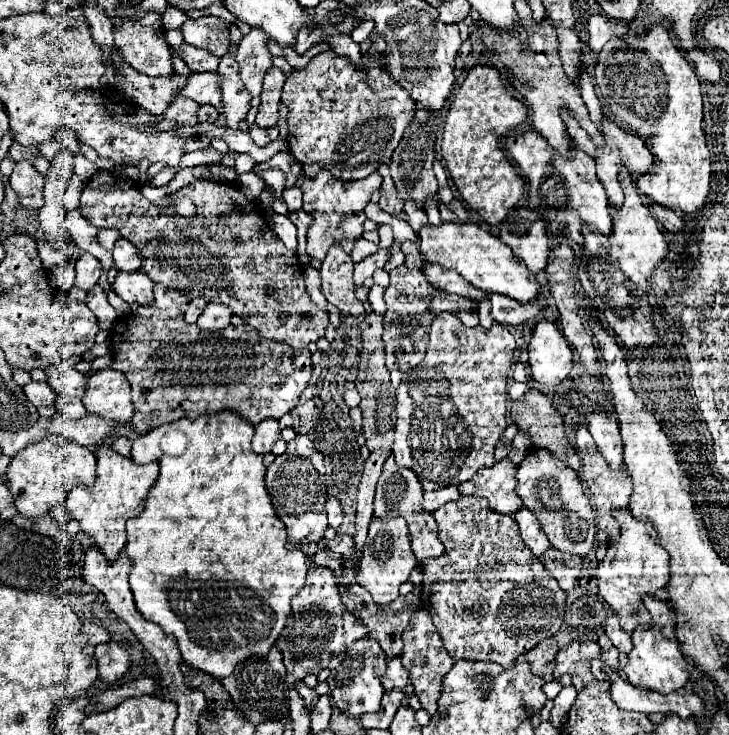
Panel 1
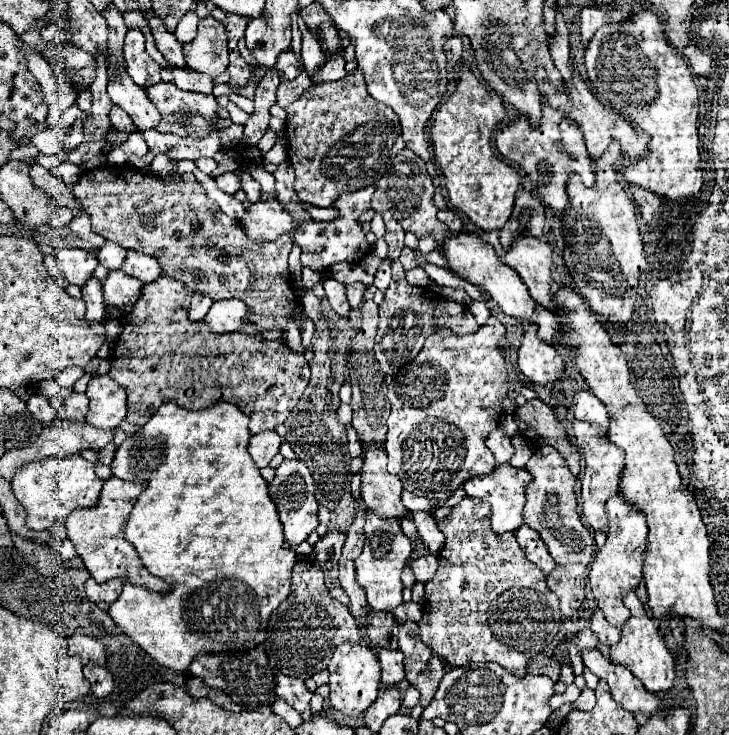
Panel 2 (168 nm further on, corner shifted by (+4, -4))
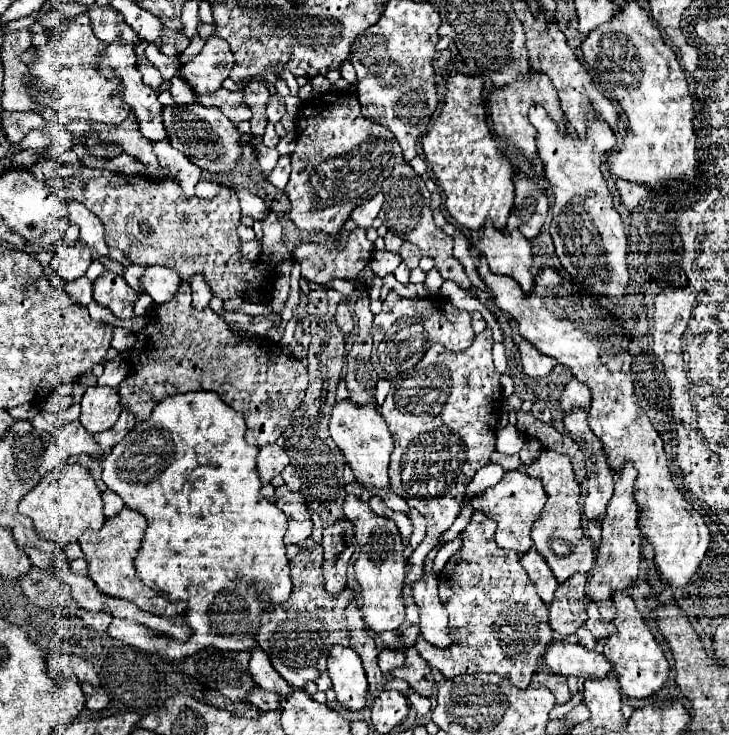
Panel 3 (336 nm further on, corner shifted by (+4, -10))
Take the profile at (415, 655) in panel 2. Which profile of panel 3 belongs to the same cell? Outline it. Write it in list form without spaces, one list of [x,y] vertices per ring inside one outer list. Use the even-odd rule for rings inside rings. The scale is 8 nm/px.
[[[409,646],[405,650],[405,666],[403,668],[395,668],[393,676],[409,682],[409,686],[419,696],[425,696],[425,698],[431,696],[431,690],[433,690],[433,684],[435,684],[435,676],[433,676],[433,670],[431,670],[429,662],[419,656],[415,646]]]

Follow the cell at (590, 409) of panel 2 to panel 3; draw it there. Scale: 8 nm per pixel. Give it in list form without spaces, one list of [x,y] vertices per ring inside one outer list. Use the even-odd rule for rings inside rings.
[[[573,378],[561,394],[561,408],[567,414],[571,414],[573,408],[589,408],[589,406],[591,406],[591,390],[587,390],[583,382]]]

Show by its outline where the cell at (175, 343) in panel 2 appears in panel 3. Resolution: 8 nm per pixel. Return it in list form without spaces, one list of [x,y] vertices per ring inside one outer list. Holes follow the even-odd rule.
[[[187,282],[179,284],[177,294],[169,302],[153,308],[147,324],[137,332],[133,348],[123,356],[129,364],[129,374],[117,386],[117,392],[121,408],[129,410],[137,422],[149,420],[153,408],[167,396],[213,390],[243,414],[247,424],[245,442],[251,446],[265,446],[275,440],[277,445],[284,446],[281,434],[305,398],[309,382],[305,364],[287,356],[277,342],[269,338],[247,338],[247,334],[227,330],[211,308],[203,312],[193,310]]]

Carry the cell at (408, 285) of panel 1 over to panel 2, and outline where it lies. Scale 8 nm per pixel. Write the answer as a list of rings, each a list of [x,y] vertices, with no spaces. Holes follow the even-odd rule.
[[[395,260],[391,284],[385,290],[383,304],[379,306],[379,328],[375,336],[375,358],[379,360],[381,370],[387,370],[387,374],[395,374],[401,366],[409,364],[421,352],[425,338],[439,328],[447,328],[457,336],[463,336],[463,334],[477,332],[479,324],[475,322],[473,314],[465,304],[437,296],[427,288],[411,286],[405,280],[403,264]]]

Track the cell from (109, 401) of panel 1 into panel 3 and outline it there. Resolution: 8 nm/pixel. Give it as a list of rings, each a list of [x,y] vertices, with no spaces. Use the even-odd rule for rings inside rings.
[[[89,386],[81,400],[81,424],[91,432],[109,430],[121,414],[119,394],[109,386]]]

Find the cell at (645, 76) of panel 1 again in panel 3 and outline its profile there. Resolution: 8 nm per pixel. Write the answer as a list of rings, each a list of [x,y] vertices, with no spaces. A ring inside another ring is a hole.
[[[635,2],[627,4],[615,18],[599,30],[593,30],[581,44],[585,68],[591,74],[593,82],[601,88],[601,92],[617,102],[617,106],[625,112],[629,118],[625,142],[621,148],[611,154],[607,160],[609,172],[617,178],[623,178],[633,184],[641,186],[655,186],[655,184],[667,184],[673,180],[691,182],[695,178],[695,130],[693,130],[693,118],[695,118],[695,100],[689,94],[689,84],[685,78],[683,68],[679,66],[679,60],[671,46],[667,46],[661,38],[659,28],[653,24],[653,20],[647,16],[647,12],[637,6]]]

